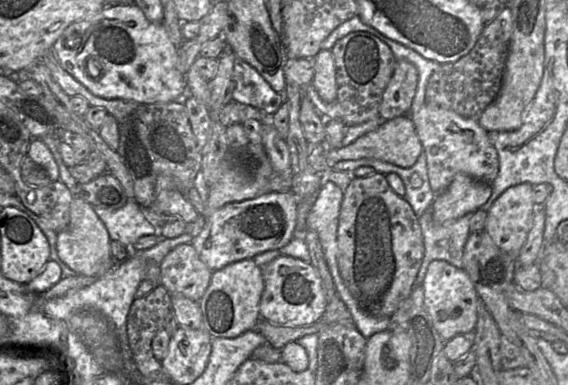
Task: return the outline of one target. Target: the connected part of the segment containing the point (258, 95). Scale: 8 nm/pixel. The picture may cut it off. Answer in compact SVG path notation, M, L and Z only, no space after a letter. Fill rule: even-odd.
M236 55L232 79L232 98L260 109L267 116L272 116L285 101L284 90L280 93L275 92L256 69Z

